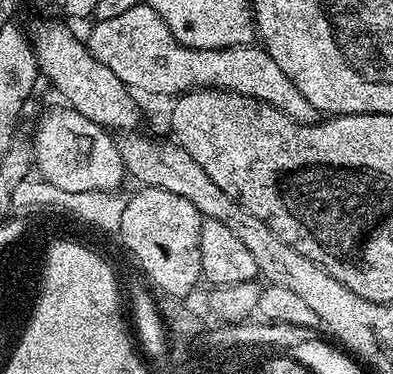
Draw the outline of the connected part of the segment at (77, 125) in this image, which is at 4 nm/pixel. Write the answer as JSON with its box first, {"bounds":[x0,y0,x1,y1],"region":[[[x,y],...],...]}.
{"bounds":[31,106,126,192],"region":[[[59,106],[48,112],[36,124],[36,136],[31,137],[32,155],[38,172],[45,181],[58,190],[115,192],[126,180],[124,157],[120,155],[120,144],[112,141],[107,131],[90,122],[67,106]]]}

